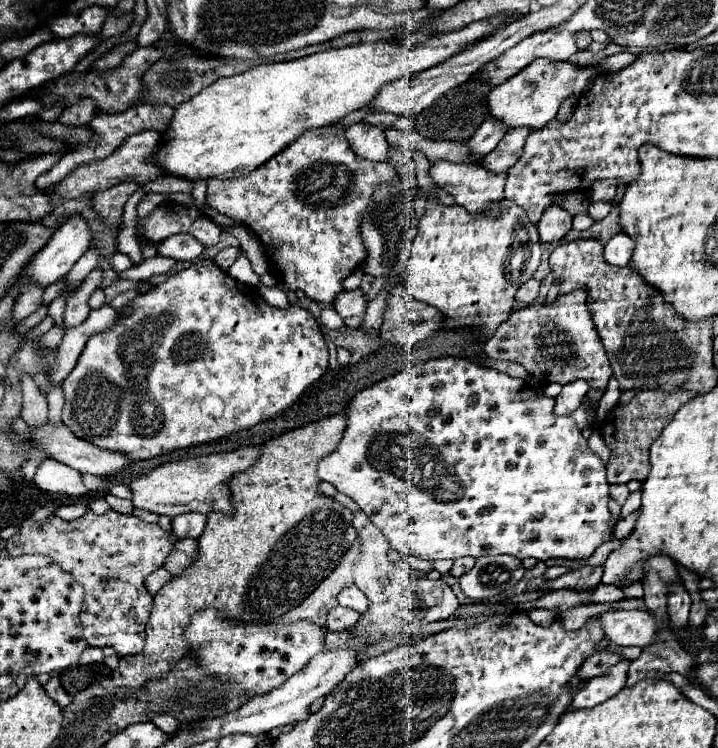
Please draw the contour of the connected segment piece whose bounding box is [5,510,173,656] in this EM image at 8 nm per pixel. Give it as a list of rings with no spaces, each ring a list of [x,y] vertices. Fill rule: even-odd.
[[[91,510],[85,512],[81,518],[65,522],[59,516],[45,520],[45,522],[33,522],[25,520],[21,524],[19,534],[11,536],[7,540],[7,554],[11,558],[15,556],[27,556],[27,554],[41,554],[41,556],[51,556],[65,572],[69,572],[83,588],[85,588],[85,598],[83,598],[83,610],[79,614],[81,626],[83,626],[83,636],[87,644],[91,646],[113,646],[119,656],[133,656],[143,650],[145,644],[145,624],[149,620],[153,596],[145,590],[145,578],[155,572],[157,568],[163,566],[163,560],[171,552],[173,542],[169,534],[159,528],[159,524],[147,524],[137,520],[135,516],[125,516],[119,512],[109,510],[103,516],[93,514]]]

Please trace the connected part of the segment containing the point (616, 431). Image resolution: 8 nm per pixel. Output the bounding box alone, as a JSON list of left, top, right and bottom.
[603,390,693,484]

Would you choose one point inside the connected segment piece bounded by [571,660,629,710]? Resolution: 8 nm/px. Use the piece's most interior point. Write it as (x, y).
(598, 689)

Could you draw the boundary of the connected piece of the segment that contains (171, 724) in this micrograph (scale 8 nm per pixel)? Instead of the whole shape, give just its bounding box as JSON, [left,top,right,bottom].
[153,714,179,732]

